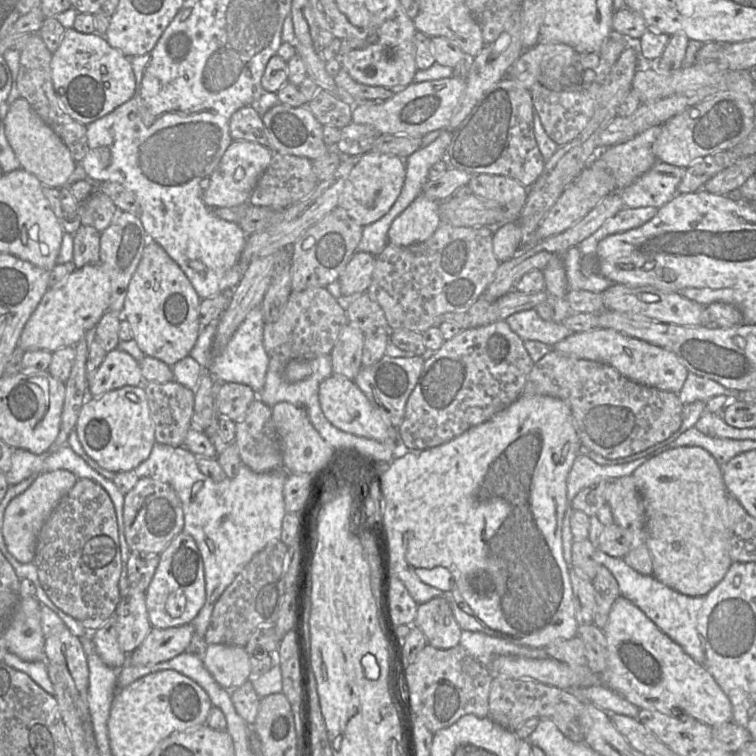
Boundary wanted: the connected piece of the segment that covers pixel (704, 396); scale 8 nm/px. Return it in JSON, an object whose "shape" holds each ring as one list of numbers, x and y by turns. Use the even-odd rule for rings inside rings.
{"shape":[[689,371,681,390,677,394,682,404,685,405,695,401,707,401,719,395,738,399,739,392,741,391,728,389,712,379,698,376]]}

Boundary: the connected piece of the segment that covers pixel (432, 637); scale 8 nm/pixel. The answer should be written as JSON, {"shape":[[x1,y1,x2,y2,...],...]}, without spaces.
{"shape":[[442,597,418,604,413,626,425,635,427,642,439,649,460,644,462,629,458,625,449,603]]}

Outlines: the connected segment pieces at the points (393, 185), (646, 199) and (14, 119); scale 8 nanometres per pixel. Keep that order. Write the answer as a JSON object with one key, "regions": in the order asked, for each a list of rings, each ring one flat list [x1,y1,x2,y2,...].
{"regions":[[[368,152,357,158,339,197,338,207,345,209,363,227,379,220,393,206,404,185,406,168,402,158,391,154]],[[665,162,656,163,631,185,619,192,626,208,661,208,677,194,686,168]],[[24,98,9,105,4,119,5,135,21,167,35,175,44,186,66,187,76,167,69,148,55,131,45,123]]]}

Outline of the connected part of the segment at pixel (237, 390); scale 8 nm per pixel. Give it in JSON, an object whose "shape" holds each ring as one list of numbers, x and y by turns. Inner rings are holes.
{"shape":[[222,383,215,398,215,410,222,416,237,422,247,413,258,395,247,385]]}

